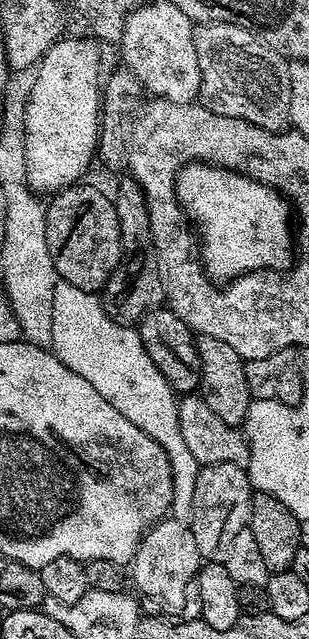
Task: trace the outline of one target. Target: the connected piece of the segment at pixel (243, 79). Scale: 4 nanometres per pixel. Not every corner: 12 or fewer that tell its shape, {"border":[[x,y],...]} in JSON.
{"border":[[243,26],[193,29],[200,103],[290,127],[290,61]]}

